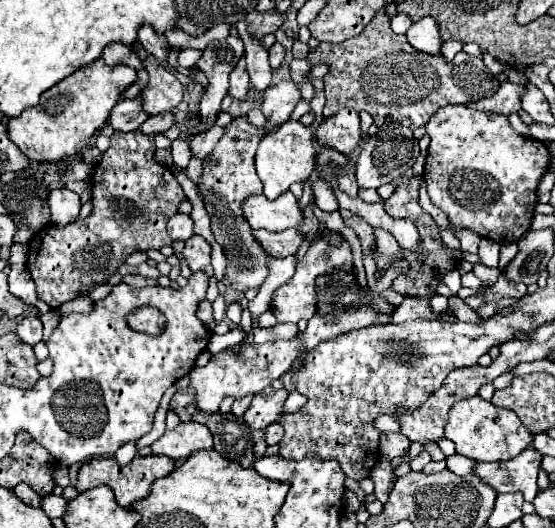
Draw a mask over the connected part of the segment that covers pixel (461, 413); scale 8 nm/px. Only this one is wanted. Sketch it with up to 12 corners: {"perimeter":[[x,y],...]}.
{"perimeter":[[480,396],[452,406],[446,438],[476,462],[532,442],[512,410]]}

